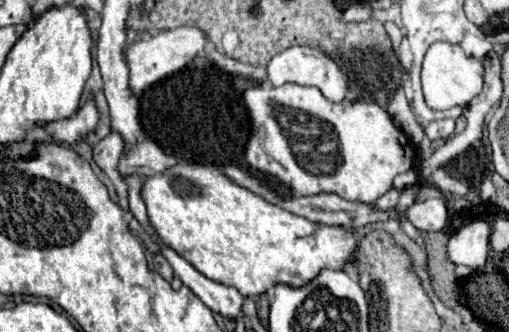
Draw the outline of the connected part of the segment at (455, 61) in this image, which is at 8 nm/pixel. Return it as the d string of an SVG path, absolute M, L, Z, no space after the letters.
M439 41L433 43L425 53L421 81L425 101L431 109L449 109L455 105L465 107L483 89L483 63L477 57L467 57L459 45Z

